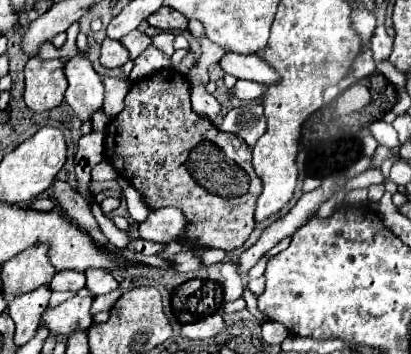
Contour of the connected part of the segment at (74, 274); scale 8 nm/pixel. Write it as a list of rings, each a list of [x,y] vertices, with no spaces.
[[[59,271],[51,283],[51,291],[81,291],[85,287],[85,273],[81,271]]]

